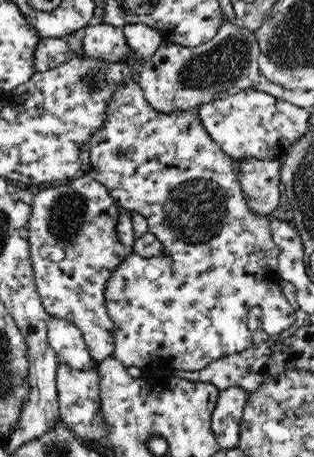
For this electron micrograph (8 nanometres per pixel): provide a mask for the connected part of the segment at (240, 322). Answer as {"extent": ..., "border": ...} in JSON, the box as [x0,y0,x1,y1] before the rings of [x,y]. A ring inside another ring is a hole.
{"extent":[89,79,297,372],"border":[[[133,79],[121,81],[115,87],[115,93],[111,95],[107,103],[105,121],[103,127],[91,135],[89,139],[90,148],[90,172],[89,175],[95,178],[95,181],[102,183],[111,197],[118,203],[120,208],[136,211],[148,219],[148,231],[151,232],[163,244],[163,253],[159,256],[151,257],[147,260],[134,259],[133,257],[125,260],[109,277],[105,283],[105,308],[107,314],[114,324],[114,352],[113,356],[128,368],[131,365],[140,367],[144,371],[168,372],[174,369],[183,371],[197,371],[209,365],[215,359],[223,359],[235,353],[241,353],[249,349],[253,344],[251,341],[251,332],[248,328],[247,315],[252,308],[259,305],[263,310],[264,330],[269,335],[275,335],[289,329],[295,323],[295,313],[297,311],[291,308],[290,303],[286,300],[281,290],[282,278],[278,275],[278,256],[279,249],[273,241],[270,230],[270,221],[272,217],[267,214],[255,214],[247,206],[245,192],[235,175],[235,159],[229,157],[215,143],[207,130],[203,127],[199,119],[199,108],[189,111],[173,111],[173,113],[161,113],[153,109],[145,99],[142,87]]]}

